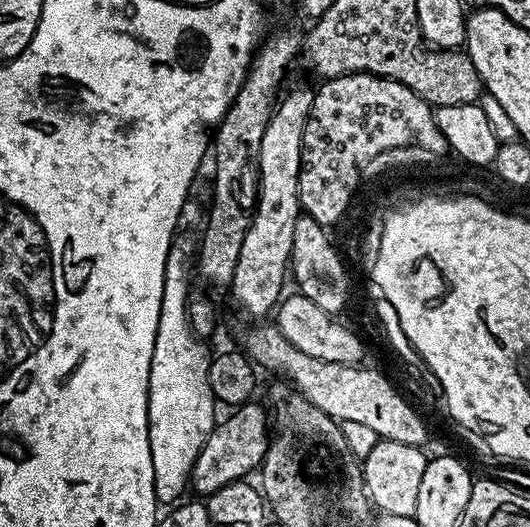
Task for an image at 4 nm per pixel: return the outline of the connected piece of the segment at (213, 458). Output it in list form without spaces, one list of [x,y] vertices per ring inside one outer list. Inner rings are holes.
[[[249,401],[217,422],[206,445],[202,445],[202,453],[198,453],[198,461],[194,461],[191,490],[201,491],[201,496],[207,497],[228,483],[243,480],[247,471],[255,472],[259,468],[270,442],[270,415],[265,408],[264,411],[256,401]]]

